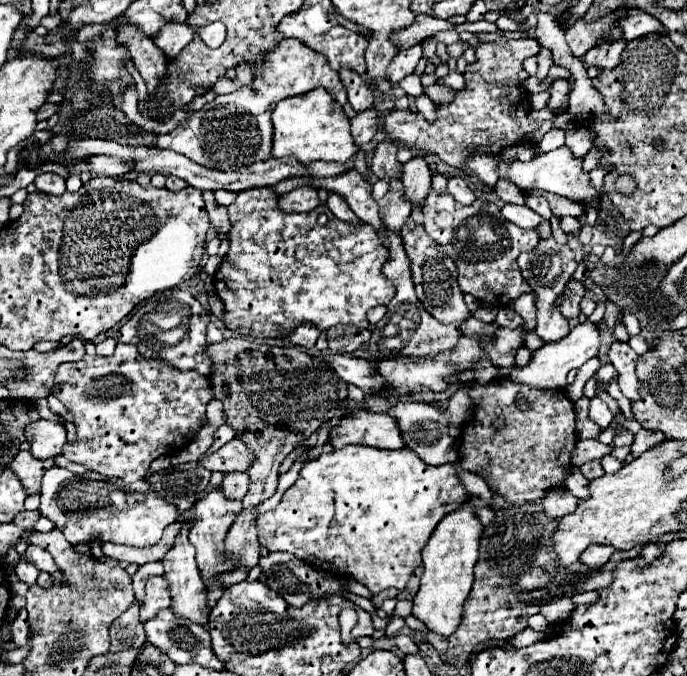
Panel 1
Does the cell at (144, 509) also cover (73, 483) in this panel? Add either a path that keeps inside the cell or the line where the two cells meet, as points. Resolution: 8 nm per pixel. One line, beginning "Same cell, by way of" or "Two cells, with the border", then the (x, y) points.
Same cell, by way of (114, 514), (90, 508)

